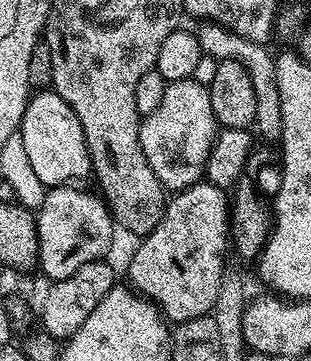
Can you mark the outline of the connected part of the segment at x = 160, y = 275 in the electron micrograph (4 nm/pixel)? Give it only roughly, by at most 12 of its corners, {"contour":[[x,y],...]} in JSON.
{"contour":[[226,189],[166,203],[129,280],[174,325],[210,315],[231,244]]}

